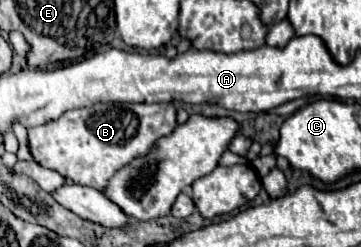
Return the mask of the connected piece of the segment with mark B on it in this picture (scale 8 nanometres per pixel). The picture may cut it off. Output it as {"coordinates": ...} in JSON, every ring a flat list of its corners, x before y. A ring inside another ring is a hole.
{"coordinates":[[172,102,154,104,94,104,82,110,68,110,62,118,28,130,34,160,56,170,74,184,104,190,106,182,134,158,150,154,154,142,176,130,176,106]]}

